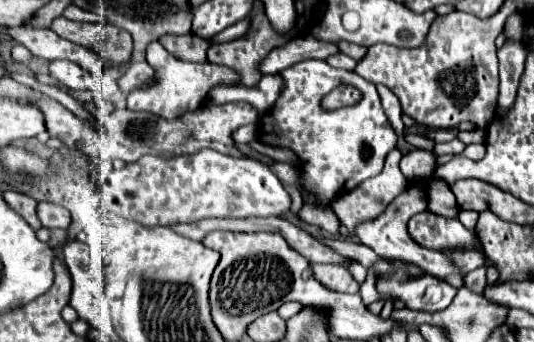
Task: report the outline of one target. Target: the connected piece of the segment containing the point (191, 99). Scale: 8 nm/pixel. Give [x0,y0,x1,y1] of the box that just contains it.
[127,41,239,119]

